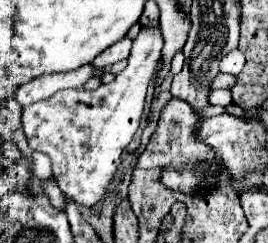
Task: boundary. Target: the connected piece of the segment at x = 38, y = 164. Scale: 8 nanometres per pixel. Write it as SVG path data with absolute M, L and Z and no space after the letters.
M24 153L26 157L30 155L34 161L32 161L32 173L34 173L34 177L38 177L38 179L48 179L50 175L52 175L52 169L50 169L50 163L48 163L48 157L44 155L44 153Z

